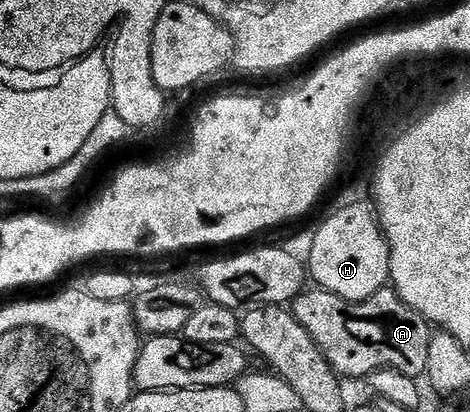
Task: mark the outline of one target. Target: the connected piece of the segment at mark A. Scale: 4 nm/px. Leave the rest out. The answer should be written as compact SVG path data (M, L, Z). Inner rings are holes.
M319 287L309 288L291 302L290 311L310 331L310 339L318 343L322 355L341 378L367 378L378 369L402 371L417 379L426 374L426 358L430 351L433 326L398 296L395 289L385 287L370 299L347 301Z

